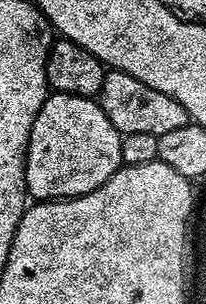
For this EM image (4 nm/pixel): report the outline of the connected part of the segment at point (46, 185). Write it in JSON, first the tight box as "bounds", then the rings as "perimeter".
{"bounds":[25,93,123,202],"perimeter":[[[48,93],[29,132],[25,160],[28,195],[32,199],[49,202],[93,192],[93,188],[105,184],[105,180],[123,166],[122,143],[123,135],[109,124],[109,116],[105,116],[95,98]]]}

